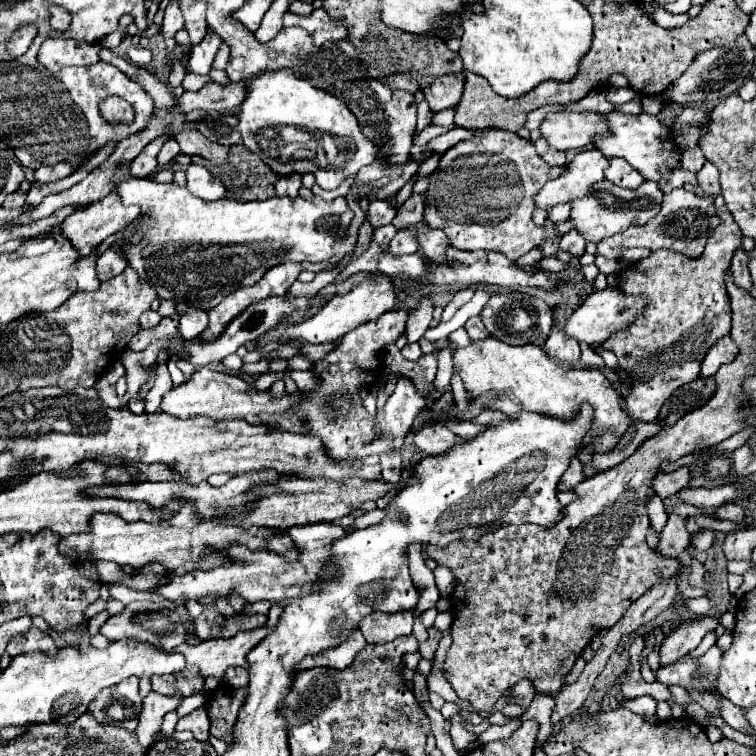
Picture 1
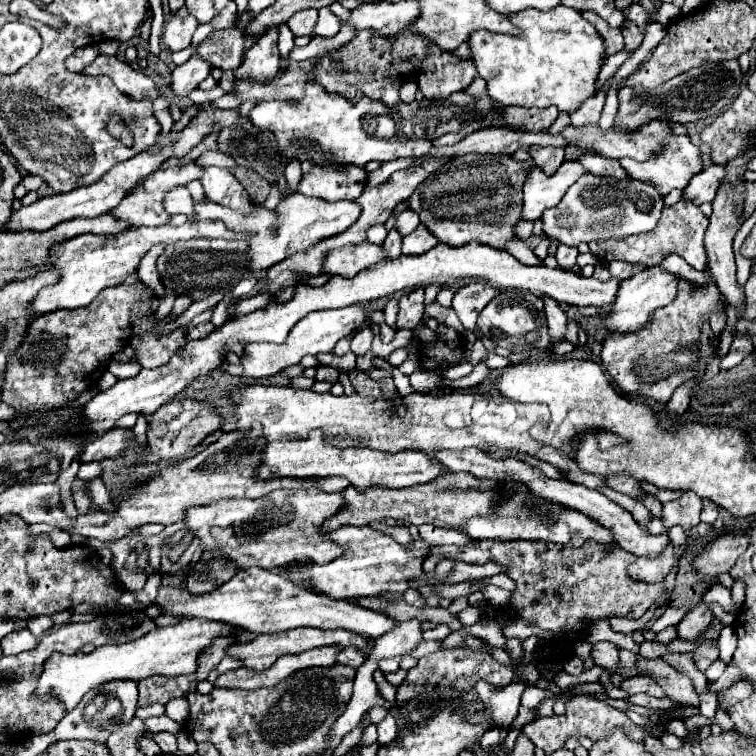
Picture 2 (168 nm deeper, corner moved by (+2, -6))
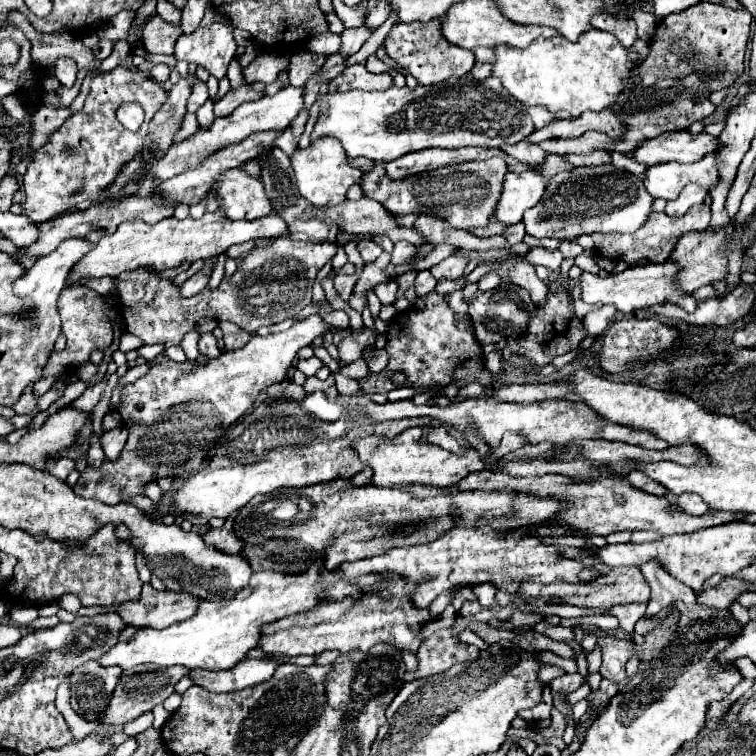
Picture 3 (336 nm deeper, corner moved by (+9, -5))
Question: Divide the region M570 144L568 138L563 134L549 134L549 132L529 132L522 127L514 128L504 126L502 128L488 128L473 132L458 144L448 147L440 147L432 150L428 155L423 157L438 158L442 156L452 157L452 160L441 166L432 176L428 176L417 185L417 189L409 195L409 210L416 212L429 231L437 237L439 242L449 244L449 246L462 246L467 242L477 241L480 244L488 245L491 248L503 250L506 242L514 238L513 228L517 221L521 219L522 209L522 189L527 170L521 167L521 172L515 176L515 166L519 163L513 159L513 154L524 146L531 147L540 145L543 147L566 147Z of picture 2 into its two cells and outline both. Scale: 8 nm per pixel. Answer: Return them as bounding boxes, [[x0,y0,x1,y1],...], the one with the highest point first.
[[423,126,569,158],[406,154,527,250]]

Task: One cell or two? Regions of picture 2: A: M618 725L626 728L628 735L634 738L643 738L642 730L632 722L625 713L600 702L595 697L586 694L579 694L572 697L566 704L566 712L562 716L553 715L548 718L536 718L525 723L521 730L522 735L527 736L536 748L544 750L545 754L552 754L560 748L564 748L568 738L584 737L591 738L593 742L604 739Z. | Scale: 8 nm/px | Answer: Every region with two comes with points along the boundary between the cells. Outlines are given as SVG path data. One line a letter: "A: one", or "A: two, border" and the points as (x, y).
A: one

